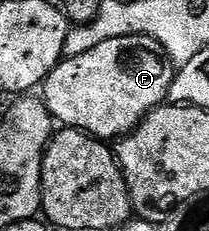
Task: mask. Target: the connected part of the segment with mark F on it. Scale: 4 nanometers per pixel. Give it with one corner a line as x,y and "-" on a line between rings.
123,36
115,40
103,40
95,48
74,58
62,58
61,63
45,77
43,101
50,116
62,127
81,130
98,140
120,140
133,133
143,119
162,105
169,97
173,83
175,63
167,56
163,44
147,36

